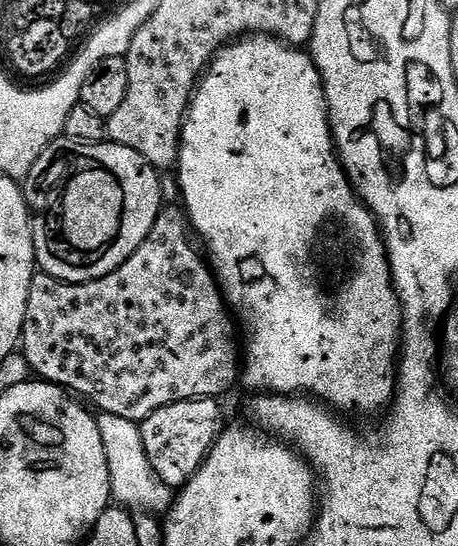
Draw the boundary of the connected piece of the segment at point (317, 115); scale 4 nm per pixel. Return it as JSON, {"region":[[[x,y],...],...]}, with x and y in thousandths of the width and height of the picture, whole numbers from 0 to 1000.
{"region":[[[590,62],[535,66],[478,92],[463,108],[463,119],[445,130],[410,192],[410,212],[393,242],[391,311],[389,339],[406,397],[417,419],[426,427],[430,421],[439,440],[454,449],[452,471],[461,493],[480,518],[504,573],[528,599],[531,617],[533,612],[541,617],[528,626],[528,700],[550,714],[576,714],[568,718],[594,725],[688,725],[734,755],[753,751],[760,758],[812,758],[819,751],[836,753],[865,718],[869,643],[878,625],[873,544],[865,540],[856,518],[847,454],[838,449],[838,430],[830,427],[830,408],[771,348],[751,302],[742,299],[742,286],[734,280],[725,231],[716,223],[707,148],[679,97],[664,88],[640,88]]]}

